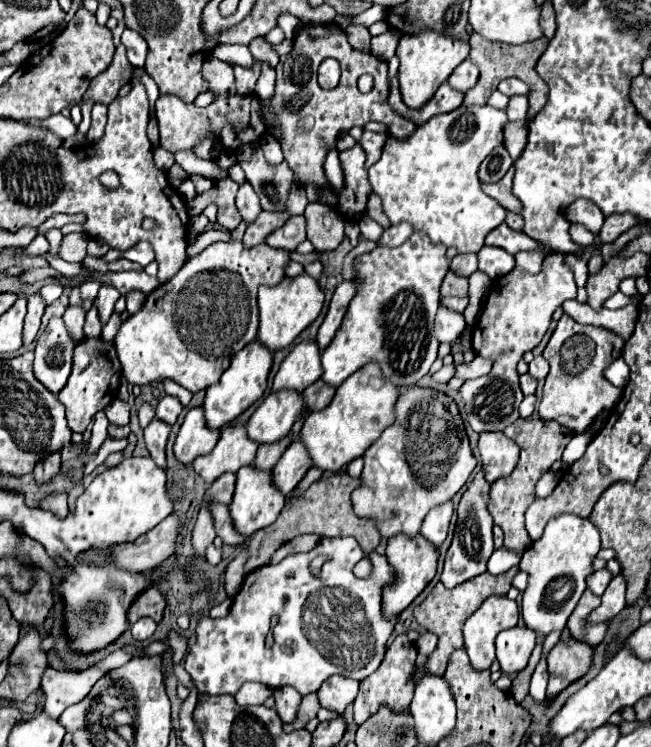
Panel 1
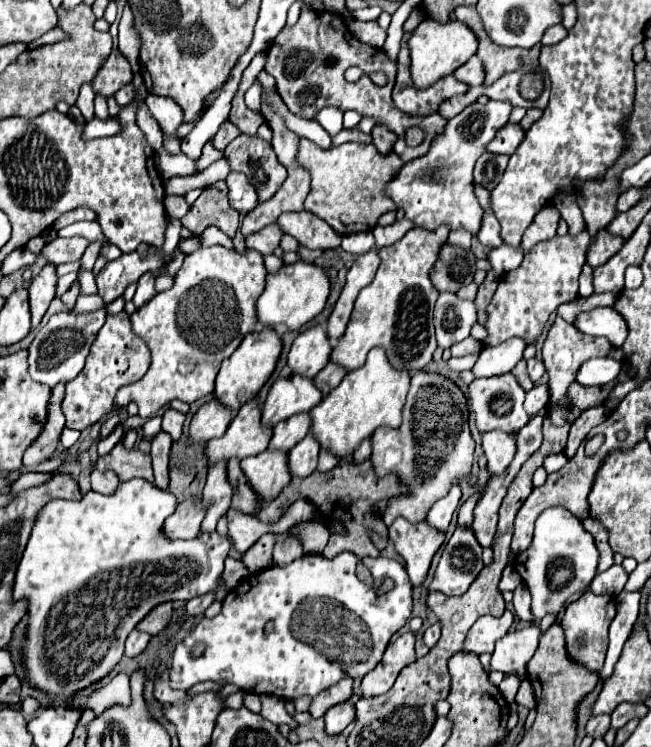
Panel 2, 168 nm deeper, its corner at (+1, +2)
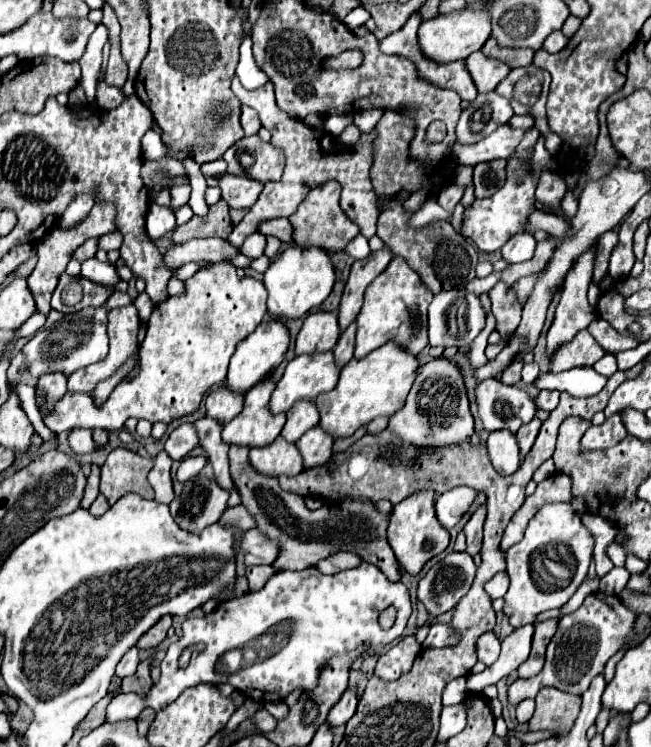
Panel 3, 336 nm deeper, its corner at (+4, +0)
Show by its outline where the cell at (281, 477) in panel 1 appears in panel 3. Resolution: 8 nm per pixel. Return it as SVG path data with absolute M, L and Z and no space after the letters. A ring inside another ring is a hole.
M316 425L306 435L302 435L296 447L304 457L304 467L324 465L332 457L332 443L334 439L324 429L320 429L320 425Z

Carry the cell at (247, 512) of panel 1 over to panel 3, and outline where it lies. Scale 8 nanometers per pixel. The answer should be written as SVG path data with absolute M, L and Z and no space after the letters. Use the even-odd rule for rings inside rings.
M278 437L266 447L250 449L250 463L258 473L270 477L280 477L280 475L290 477L304 471L304 459L298 447L282 437Z

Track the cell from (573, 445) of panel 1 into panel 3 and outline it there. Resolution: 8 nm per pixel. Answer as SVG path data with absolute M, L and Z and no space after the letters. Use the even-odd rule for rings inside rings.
M548 459L548 461L544 461L538 469L536 469L536 473L534 473L534 481L536 483L540 483L540 481L544 481L548 475L552 475L556 469L554 469L554 463L552 463L552 459Z

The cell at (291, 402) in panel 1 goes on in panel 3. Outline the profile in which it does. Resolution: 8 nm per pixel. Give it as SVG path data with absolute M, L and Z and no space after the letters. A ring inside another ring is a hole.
M326 351L326 353L316 353L316 355L298 355L294 357L282 379L278 381L276 385L276 391L272 393L272 399L270 399L270 411L272 413L282 413L282 411L288 411L296 401L300 399L306 399L306 401L314 401L320 393L326 393L326 391L332 391L338 383L338 377L340 377L340 367L334 363L334 355L332 351Z

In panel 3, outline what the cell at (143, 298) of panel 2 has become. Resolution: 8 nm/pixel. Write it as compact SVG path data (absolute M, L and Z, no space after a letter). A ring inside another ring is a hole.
M140 293L140 295L136 297L136 301L134 301L134 307L138 309L142 323L146 323L146 321L150 319L150 313L152 313L152 307L154 307L154 303L148 299L148 295L146 295L146 293Z

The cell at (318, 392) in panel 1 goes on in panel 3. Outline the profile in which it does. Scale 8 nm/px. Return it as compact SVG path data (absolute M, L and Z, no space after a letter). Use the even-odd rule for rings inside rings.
M356 321L350 323L342 331L342 335L340 335L340 339L338 339L336 347L334 347L334 357L336 357L336 363L340 367L344 367L354 355L354 337L356 337Z

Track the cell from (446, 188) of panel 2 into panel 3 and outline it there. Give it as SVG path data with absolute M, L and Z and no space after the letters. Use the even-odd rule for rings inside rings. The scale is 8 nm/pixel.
M478 93L478 97L462 111L456 135L460 143L476 143L510 121L514 115L508 99L498 93Z

